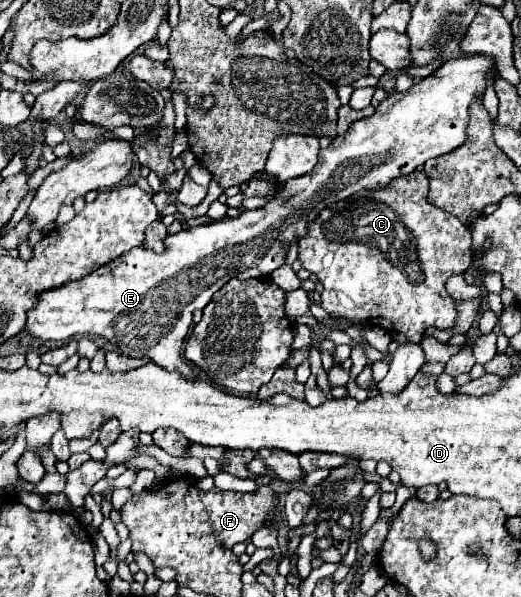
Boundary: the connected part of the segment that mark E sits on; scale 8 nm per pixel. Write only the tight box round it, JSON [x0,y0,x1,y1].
[27,53,495,379]

